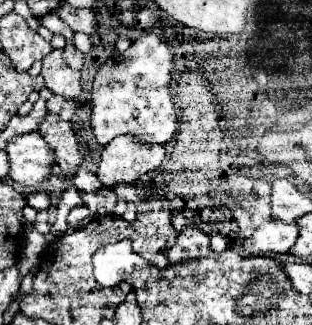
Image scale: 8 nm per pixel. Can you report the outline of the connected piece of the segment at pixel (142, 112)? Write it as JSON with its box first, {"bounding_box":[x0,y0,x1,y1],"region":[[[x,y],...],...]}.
{"bounding_box":[90,34,190,146],"region":[[[148,34],[132,42],[132,46],[124,54],[108,58],[100,66],[100,70],[94,76],[92,98],[90,98],[90,106],[92,106],[90,126],[98,144],[106,146],[116,136],[122,136],[122,134],[130,134],[144,144],[162,144],[162,146],[176,136],[180,138],[180,134],[174,128],[174,90],[190,90],[190,66],[188,68],[184,66],[184,70],[180,70],[180,66],[174,68],[172,66],[174,62],[170,60],[174,58],[172,58],[172,50],[168,50],[168,44],[154,34]]]}

